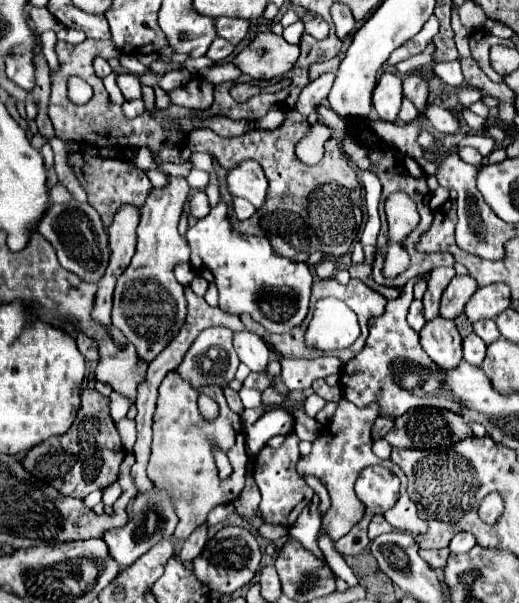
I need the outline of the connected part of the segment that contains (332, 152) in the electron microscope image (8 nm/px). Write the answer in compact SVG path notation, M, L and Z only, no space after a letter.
M291 109L291 111L287 111L283 125L279 125L273 131L251 129L245 135L225 139L225 137L215 135L211 129L203 127L203 129L195 129L195 131L191 131L187 135L187 147L191 151L207 151L211 157L217 159L219 165L226 169L234 169L241 161L248 159L255 159L263 167L263 171L267 175L267 181L269 181L265 205L261 209L257 209L247 221L237 221L237 219L231 221L231 227L235 231L239 231L239 233L251 233L251 235L267 237L271 247L273 247L273 251L277 255L289 257L291 261L305 261L309 257L309 253L315 253L315 251L319 251L319 253L323 253L327 257L345 255L349 251L351 243L357 239L357 231L359 231L361 221L363 221L363 217L355 217L355 201L357 201L357 207L361 205L361 183L357 181L353 167L349 165L349 157L343 151L341 141L331 137L325 143L323 159L315 167L309 167L309 165L301 163L295 157L295 151L293 151L295 143L307 133L307 129L309 129L307 117L303 117L297 109Z

